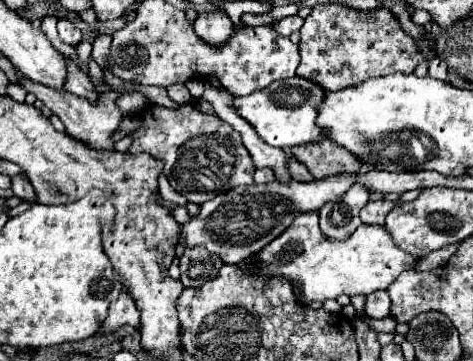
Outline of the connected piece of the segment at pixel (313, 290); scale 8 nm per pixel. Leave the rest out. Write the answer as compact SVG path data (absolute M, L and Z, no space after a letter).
M302 214L296 222L280 234L272 244L264 246L260 254L256 254L254 264L242 266L248 276L262 276L270 280L274 276L288 280L294 290L302 288L298 302L308 306L312 302L324 302L328 298L338 298L340 294L356 296L356 294L372 294L376 290L386 290L400 272L412 270L416 258L404 254L388 236L384 226L366 226L362 224L348 240L332 240L322 234L318 226L318 214Z

